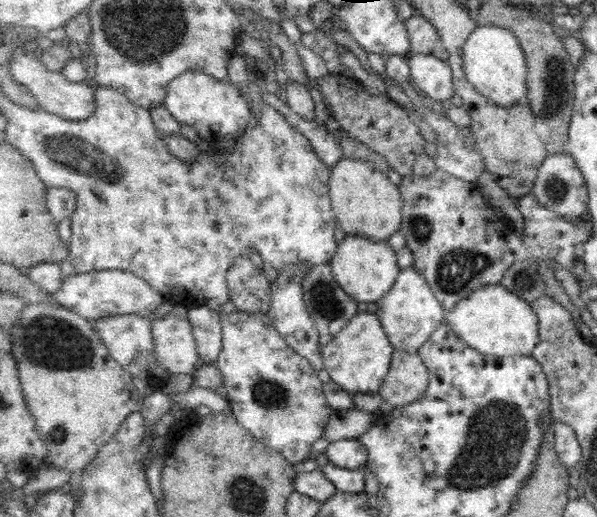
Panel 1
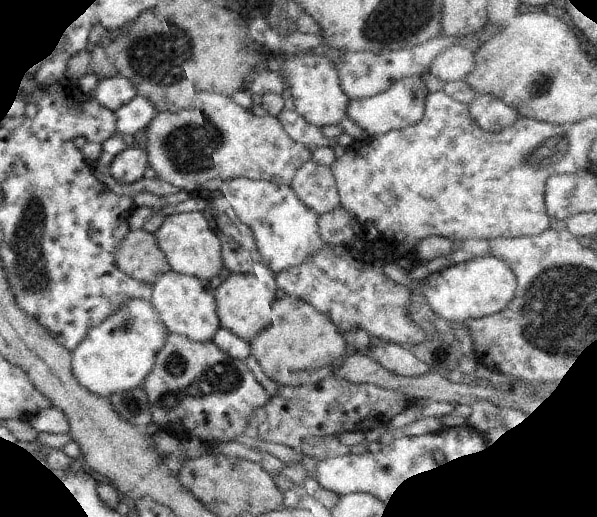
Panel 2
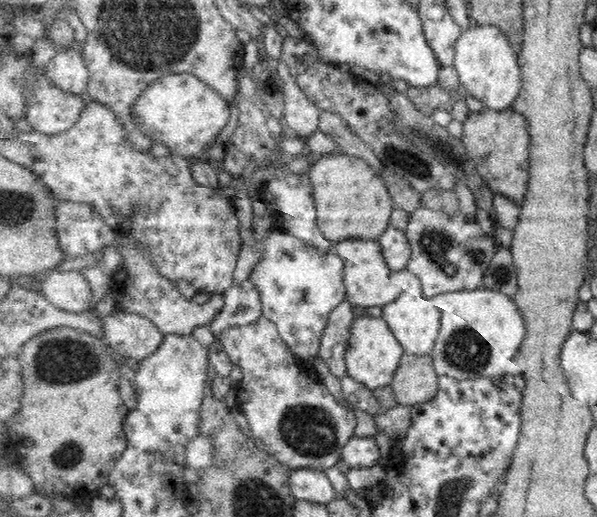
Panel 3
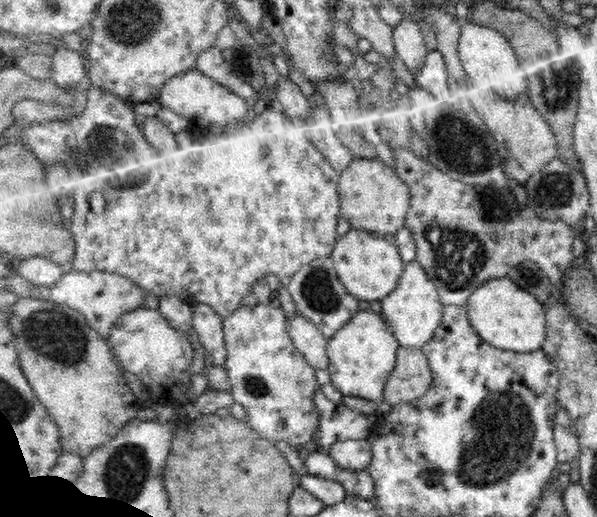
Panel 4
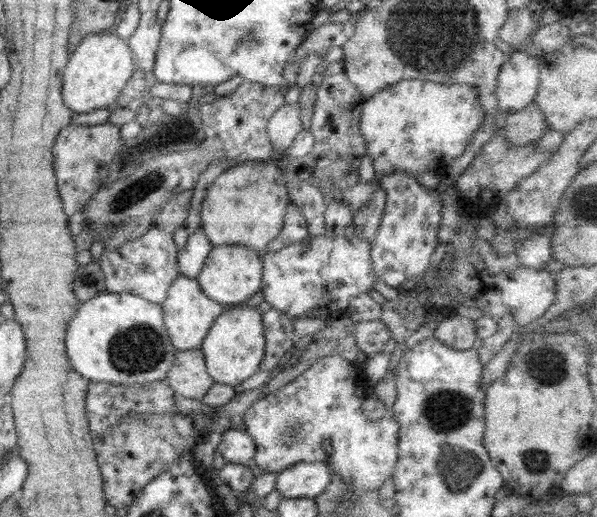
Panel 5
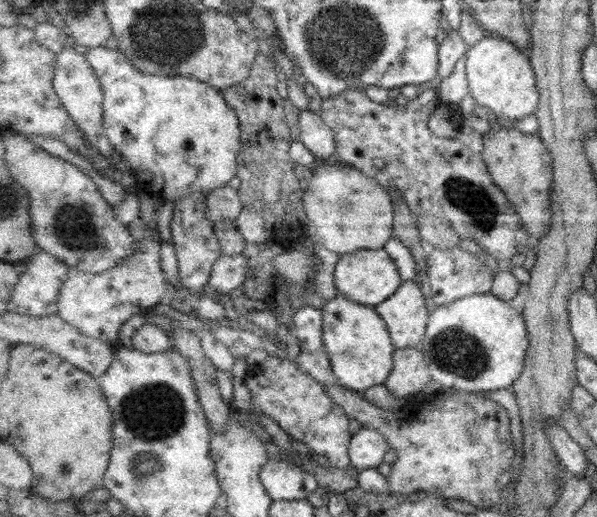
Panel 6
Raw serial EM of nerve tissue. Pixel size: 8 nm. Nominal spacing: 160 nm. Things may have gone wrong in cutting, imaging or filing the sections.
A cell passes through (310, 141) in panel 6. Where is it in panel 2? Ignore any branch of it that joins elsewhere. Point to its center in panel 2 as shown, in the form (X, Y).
(392, 358)

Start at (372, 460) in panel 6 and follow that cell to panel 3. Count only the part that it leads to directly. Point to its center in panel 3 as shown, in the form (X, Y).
(362, 452)

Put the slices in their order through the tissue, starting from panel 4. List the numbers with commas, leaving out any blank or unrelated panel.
4, 1, 2, 3, 5, 6

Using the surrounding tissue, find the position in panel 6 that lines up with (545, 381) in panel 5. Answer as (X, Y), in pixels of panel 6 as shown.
(51, 381)

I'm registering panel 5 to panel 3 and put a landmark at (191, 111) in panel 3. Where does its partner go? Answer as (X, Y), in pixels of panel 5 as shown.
(396, 115)

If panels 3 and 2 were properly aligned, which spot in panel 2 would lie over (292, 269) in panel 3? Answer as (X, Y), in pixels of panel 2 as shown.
(303, 236)

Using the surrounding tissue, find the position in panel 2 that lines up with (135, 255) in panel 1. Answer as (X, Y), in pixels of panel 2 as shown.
(414, 138)

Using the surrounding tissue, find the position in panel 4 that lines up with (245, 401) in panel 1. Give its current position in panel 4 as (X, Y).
(250, 400)

